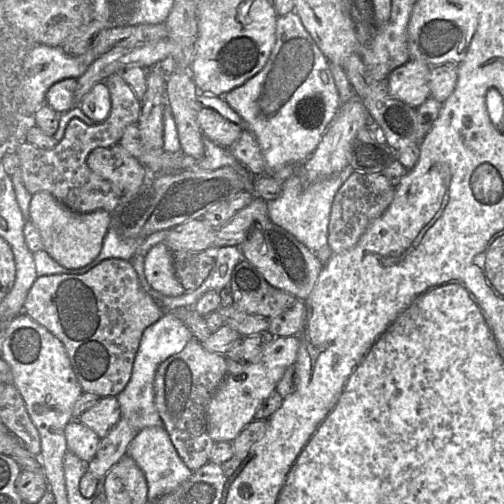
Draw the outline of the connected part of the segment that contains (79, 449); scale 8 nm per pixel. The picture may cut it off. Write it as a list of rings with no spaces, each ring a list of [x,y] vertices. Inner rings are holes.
[[[73,419],[66,425],[65,436],[68,451],[85,462],[89,462],[94,457],[101,440],[91,428],[78,419]]]

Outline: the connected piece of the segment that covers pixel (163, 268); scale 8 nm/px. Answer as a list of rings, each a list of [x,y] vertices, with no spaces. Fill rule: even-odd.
[[[162,242],[144,256],[144,273],[150,286],[164,296],[176,297],[185,292],[176,277],[171,251]]]

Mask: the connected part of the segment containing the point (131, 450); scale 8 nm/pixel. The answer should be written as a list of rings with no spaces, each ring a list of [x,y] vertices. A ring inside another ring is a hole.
[[[173,311],[164,312],[158,321],[144,330],[129,382],[116,396],[121,408],[121,418],[125,419],[133,429],[139,431],[128,446],[127,455],[136,462],[145,475],[148,500],[173,492],[193,473],[179,456],[167,431],[162,426],[162,420],[155,406],[154,392],[157,367],[170,356],[180,352],[190,339],[192,334],[184,322]]]

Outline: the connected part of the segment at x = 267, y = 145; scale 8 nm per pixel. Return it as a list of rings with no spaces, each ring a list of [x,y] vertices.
[[[295,11],[278,16],[275,45],[262,70],[226,93],[223,99],[240,116],[245,128],[255,136],[265,162],[266,175],[272,175],[283,165],[305,162],[317,148],[341,106],[330,63]]]

